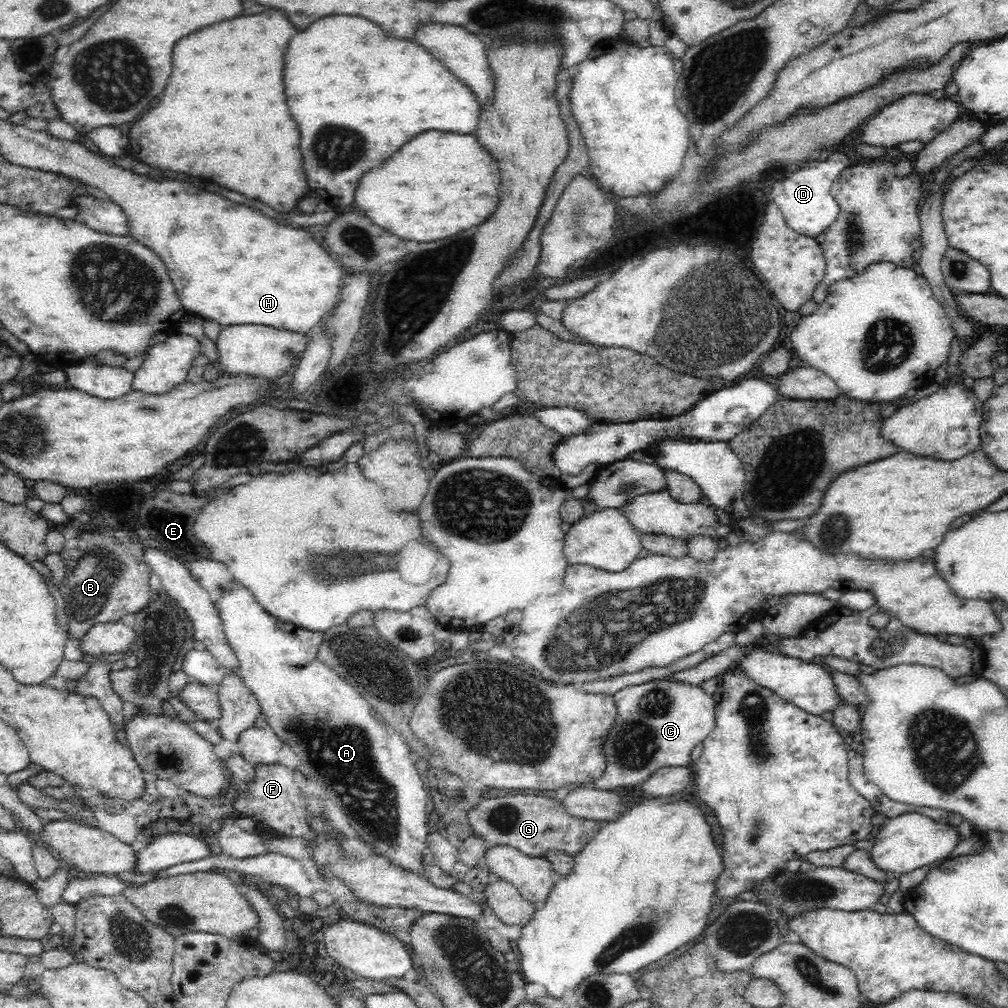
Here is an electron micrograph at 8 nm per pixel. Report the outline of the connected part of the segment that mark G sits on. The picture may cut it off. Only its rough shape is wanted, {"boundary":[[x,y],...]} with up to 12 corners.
{"boundary":[[530,794],[478,798],[468,811],[489,845],[574,857],[608,821]]}

